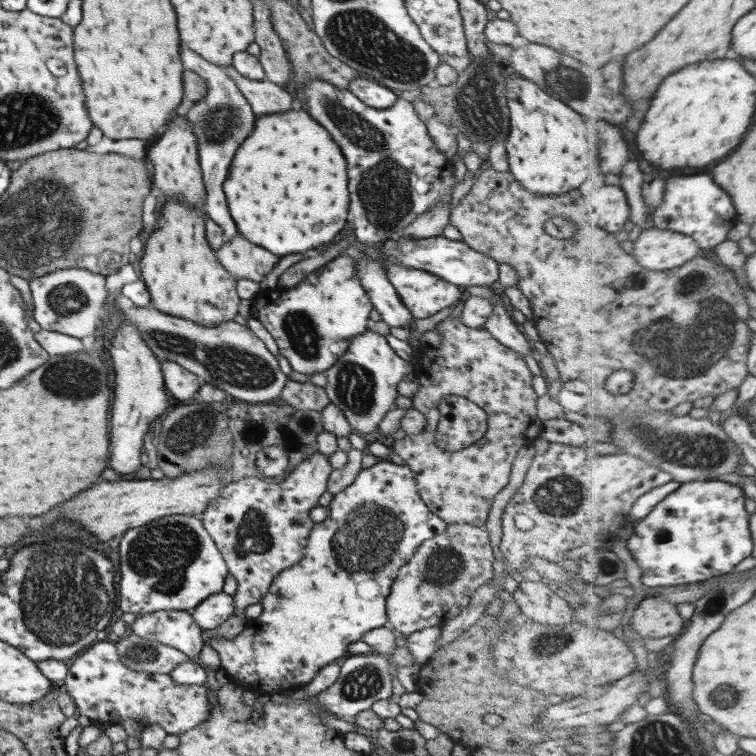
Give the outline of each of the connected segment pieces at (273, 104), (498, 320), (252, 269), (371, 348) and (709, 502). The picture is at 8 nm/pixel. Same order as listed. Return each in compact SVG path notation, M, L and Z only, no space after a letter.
M233 65L227 66L225 73L238 86L256 115L283 113L292 109L292 96L280 85L264 78L254 80L241 75Z
M468 286L466 290L472 296L481 296L493 302L494 310L492 316L483 326L495 339L498 339L504 346L515 350L524 357L533 355L531 343L528 341L522 330L516 325L513 317L510 317L506 306L492 293L487 286Z
M238 233L234 240L224 242L216 251L223 267L235 279L250 279L260 282L275 268L280 257L269 250L248 242Z
M367 328L357 337L352 337L348 350L336 359L332 367L325 370L328 379L324 386L325 393L330 403L336 403L343 410L353 432L364 436L376 430L386 412L397 408L398 382L413 370L414 366L407 359L400 358L392 350L389 337Z
M717 479L684 483L684 486L681 486L680 490L676 490L674 494L669 494L667 501L662 502L648 518L642 519L637 524L629 524L626 530L630 532L630 536L628 537L629 547L632 554L635 556L637 564L644 570L643 577L641 578L642 582L648 587L676 587L700 583L708 581L710 578L716 579L717 577L728 575L738 564L742 564L746 558L753 556L755 553L755 538L753 537L751 529L751 515L750 512L748 512L748 508L746 508L746 498L747 496L744 493L744 489L737 486L736 483Z

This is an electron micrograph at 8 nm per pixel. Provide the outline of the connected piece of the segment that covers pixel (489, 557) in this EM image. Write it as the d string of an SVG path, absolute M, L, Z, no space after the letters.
M454 523L435 537L425 540L410 560L400 568L386 599L390 629L406 636L428 626L442 626L456 618L472 596L494 574L494 553L484 526Z

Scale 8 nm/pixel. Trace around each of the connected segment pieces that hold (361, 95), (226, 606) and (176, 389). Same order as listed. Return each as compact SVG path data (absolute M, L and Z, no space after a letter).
M365 76L353 78L349 82L349 86L349 92L352 92L366 106L383 109L392 106L397 100L397 92L389 90Z
M222 591L218 594L211 594L190 612L200 628L204 631L212 630L235 614L234 601L233 596Z
M162 361L160 365L169 395L179 401L196 398L198 389L204 383L200 377L172 361Z

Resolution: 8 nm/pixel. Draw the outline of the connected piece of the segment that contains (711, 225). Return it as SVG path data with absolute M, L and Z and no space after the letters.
M708 174L672 175L672 178L666 181L665 199L651 214L652 224L659 229L686 234L694 238L704 249L712 249L724 244L740 219L732 196Z

